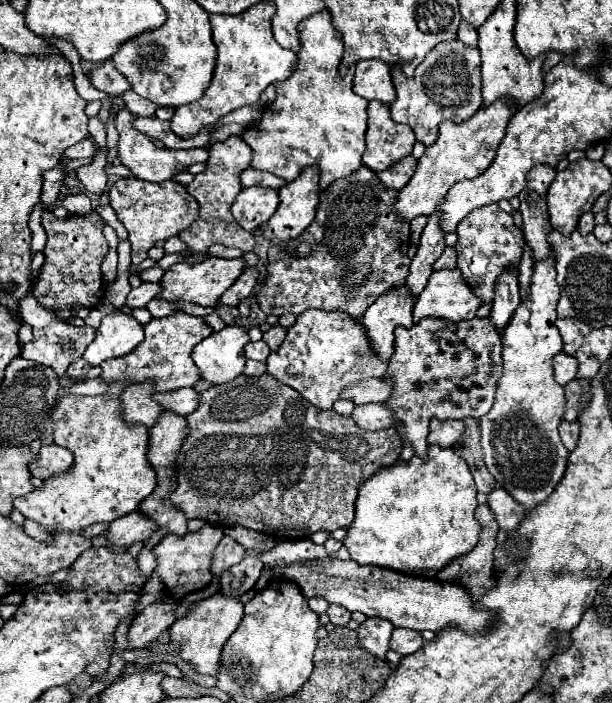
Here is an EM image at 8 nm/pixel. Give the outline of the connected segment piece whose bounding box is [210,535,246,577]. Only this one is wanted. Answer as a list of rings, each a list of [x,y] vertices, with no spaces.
[[[224,535],[224,539],[218,543],[218,547],[214,549],[212,555],[212,575],[220,575],[222,571],[230,569],[232,565],[240,563],[246,557],[246,549],[242,545],[238,545],[232,537]]]

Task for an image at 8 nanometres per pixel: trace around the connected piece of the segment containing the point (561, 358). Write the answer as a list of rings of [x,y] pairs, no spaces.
[[[560,351],[560,353],[554,357],[554,373],[556,373],[556,381],[558,381],[560,385],[566,385],[568,381],[572,381],[574,375],[576,375],[576,369],[578,369],[576,357],[566,355],[564,351]]]

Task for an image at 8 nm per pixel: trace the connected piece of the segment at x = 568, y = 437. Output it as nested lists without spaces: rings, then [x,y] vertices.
[[[562,421],[560,423],[560,437],[562,437],[562,443],[566,445],[566,449],[574,451],[574,447],[578,445],[578,437],[580,437],[580,425],[578,425],[578,421],[576,423]]]

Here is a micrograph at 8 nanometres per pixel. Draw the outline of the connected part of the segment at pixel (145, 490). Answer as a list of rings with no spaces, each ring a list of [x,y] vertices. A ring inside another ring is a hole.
[[[64,395],[52,409],[54,417],[54,443],[70,449],[74,453],[72,471],[44,481],[40,489],[24,497],[14,499],[14,507],[30,521],[42,525],[48,533],[74,533],[84,531],[94,523],[112,523],[140,505],[156,487],[156,473],[146,459],[148,451],[148,429],[140,425],[128,425],[120,417],[120,399],[106,397],[82,397],[82,395]]]

